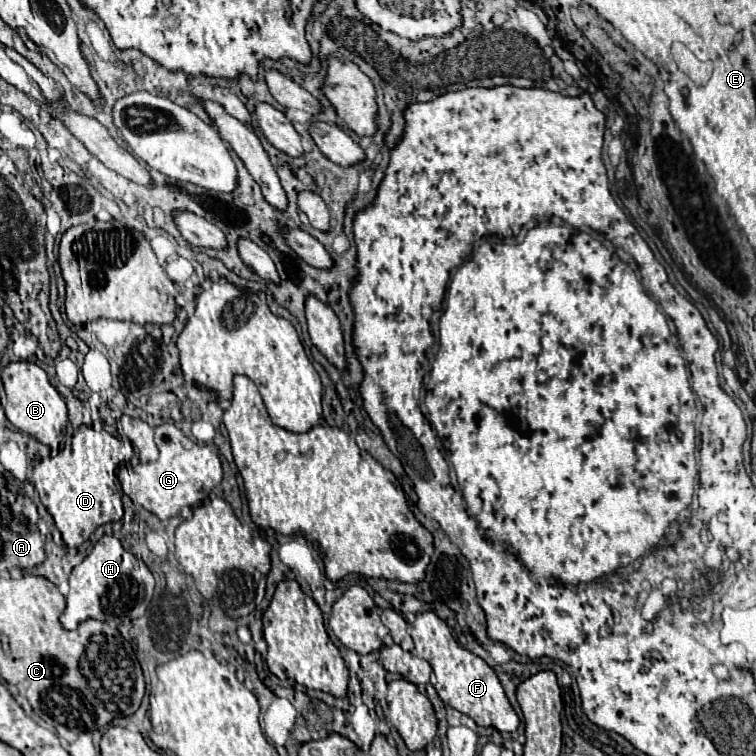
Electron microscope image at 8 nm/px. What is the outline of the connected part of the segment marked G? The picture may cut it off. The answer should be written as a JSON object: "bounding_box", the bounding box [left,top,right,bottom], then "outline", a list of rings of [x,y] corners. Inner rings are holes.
{"bounding_box":[118,422,222,520],"outline":[[[172,422],[156,426],[154,440],[160,450],[158,460],[148,464],[138,464],[138,466],[120,466],[118,480],[124,494],[134,504],[144,506],[160,520],[168,520],[180,516],[180,510],[184,506],[194,508],[208,498],[212,488],[222,480],[222,464],[218,452],[212,446],[192,442]]]}

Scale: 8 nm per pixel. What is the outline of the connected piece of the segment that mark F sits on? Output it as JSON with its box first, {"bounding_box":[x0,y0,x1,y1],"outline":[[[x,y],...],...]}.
{"bounding_box":[408,612,520,734],"outline":[[[422,612],[416,616],[414,624],[410,624],[408,630],[416,644],[416,654],[428,660],[434,670],[436,676],[434,688],[444,704],[470,716],[478,726],[492,726],[498,732],[510,732],[510,734],[516,732],[520,718],[510,706],[496,672],[482,658],[462,648],[454,640],[448,624],[442,618],[438,618],[434,612]]]}

